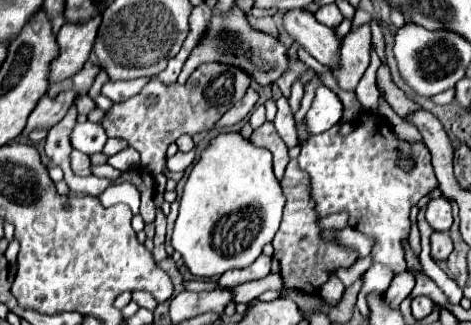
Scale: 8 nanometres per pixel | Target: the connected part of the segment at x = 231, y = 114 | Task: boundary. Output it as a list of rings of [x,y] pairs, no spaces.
[[[247,89],[247,93],[245,93],[245,97],[241,99],[241,103],[237,103],[237,105],[233,105],[217,123],[215,123],[215,129],[223,129],[223,127],[233,127],[235,123],[239,123],[239,121],[243,121],[251,111],[253,111],[253,107],[255,107],[255,103],[257,103],[257,99],[259,99],[259,95],[253,91],[253,89]]]

